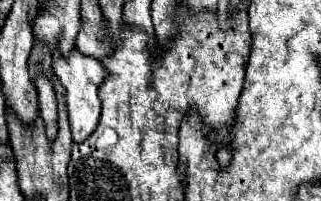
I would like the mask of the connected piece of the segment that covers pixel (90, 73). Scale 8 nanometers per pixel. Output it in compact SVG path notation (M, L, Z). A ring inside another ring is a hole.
M72 49L68 57L62 57L58 51L54 51L54 73L60 79L60 83L66 87L66 101L68 101L68 113L70 113L70 127L72 127L72 139L76 143L88 139L92 131L98 125L100 119L100 99L98 99L98 85L104 81L106 71L102 63L94 57L82 55L78 49Z

